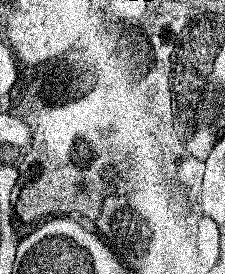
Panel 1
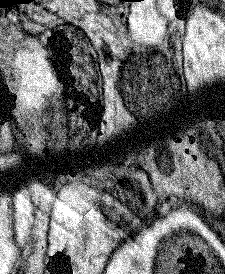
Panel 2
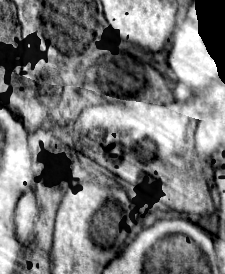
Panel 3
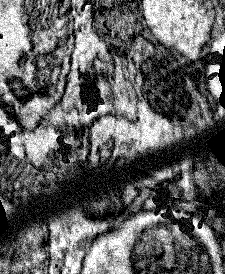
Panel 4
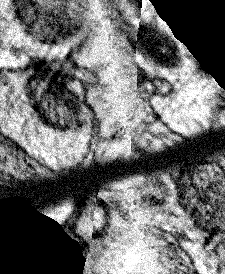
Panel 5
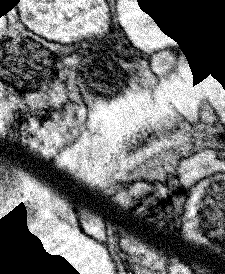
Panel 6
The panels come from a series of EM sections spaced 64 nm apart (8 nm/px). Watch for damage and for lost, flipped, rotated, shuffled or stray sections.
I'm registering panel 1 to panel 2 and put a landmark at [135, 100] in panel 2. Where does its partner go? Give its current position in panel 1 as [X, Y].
[134, 66]

